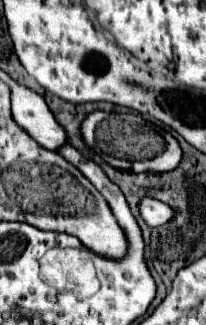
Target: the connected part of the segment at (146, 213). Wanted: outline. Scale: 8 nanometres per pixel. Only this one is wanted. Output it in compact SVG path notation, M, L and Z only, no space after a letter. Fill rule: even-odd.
M143 197L139 201L139 213L149 227L165 225L173 217L173 209L169 205L165 205L157 199L151 199L151 197Z

